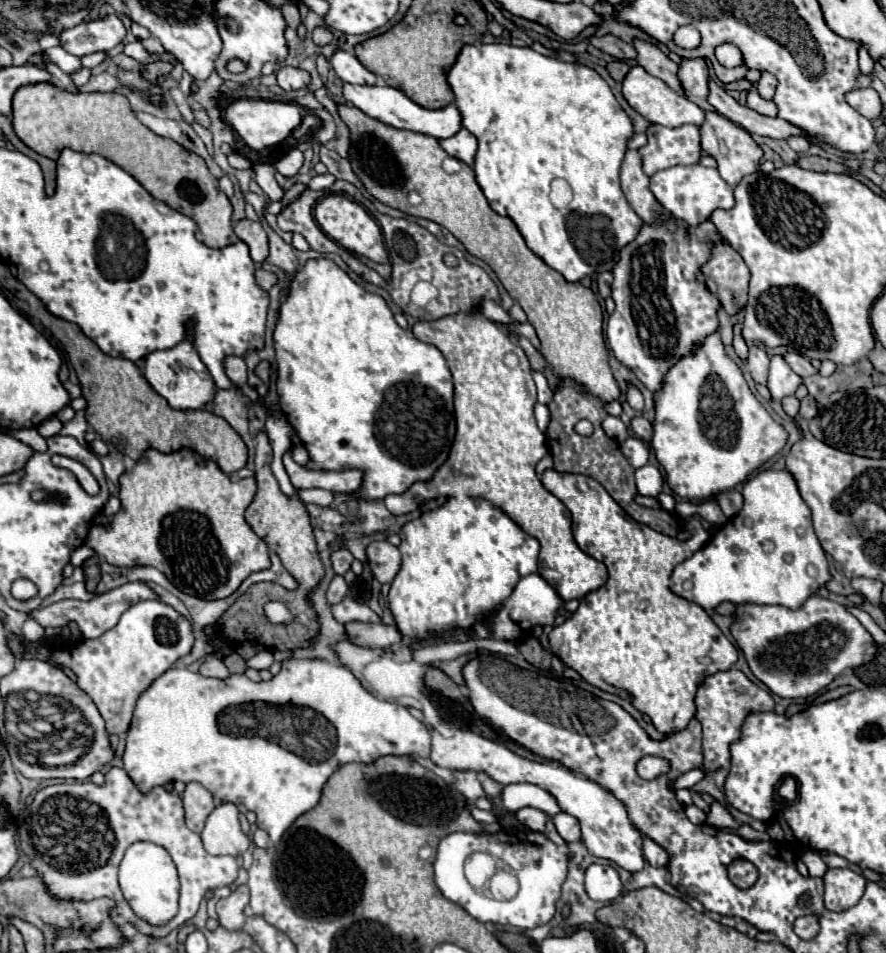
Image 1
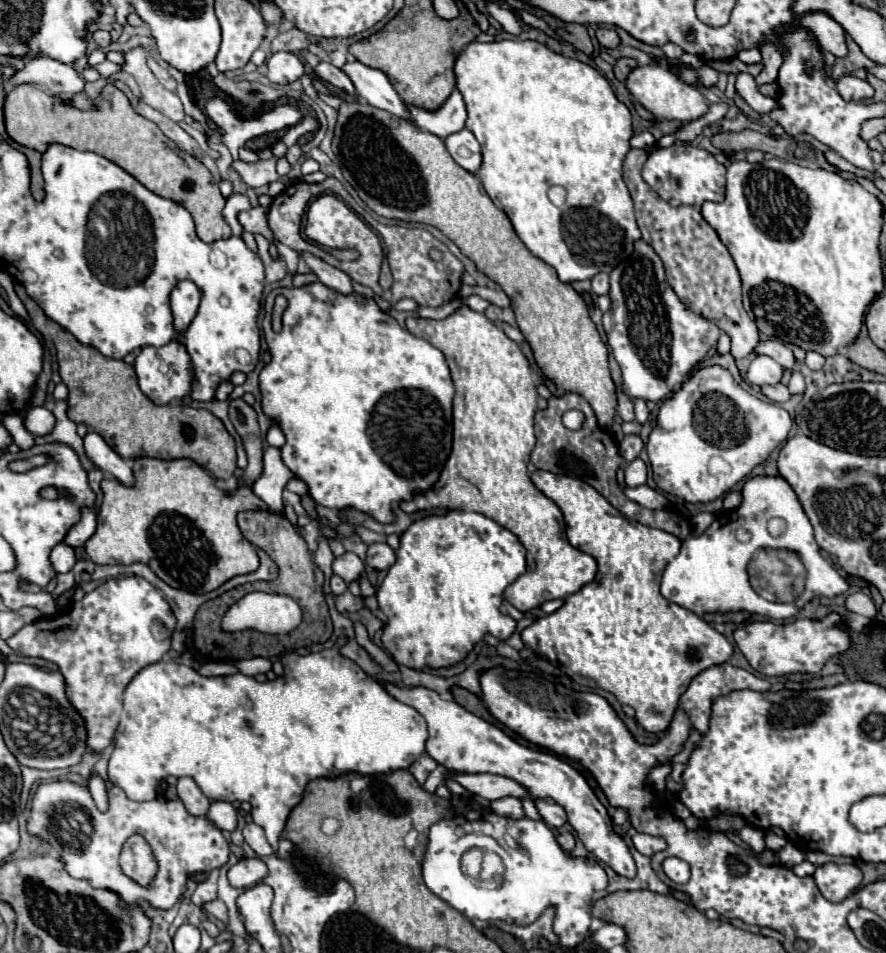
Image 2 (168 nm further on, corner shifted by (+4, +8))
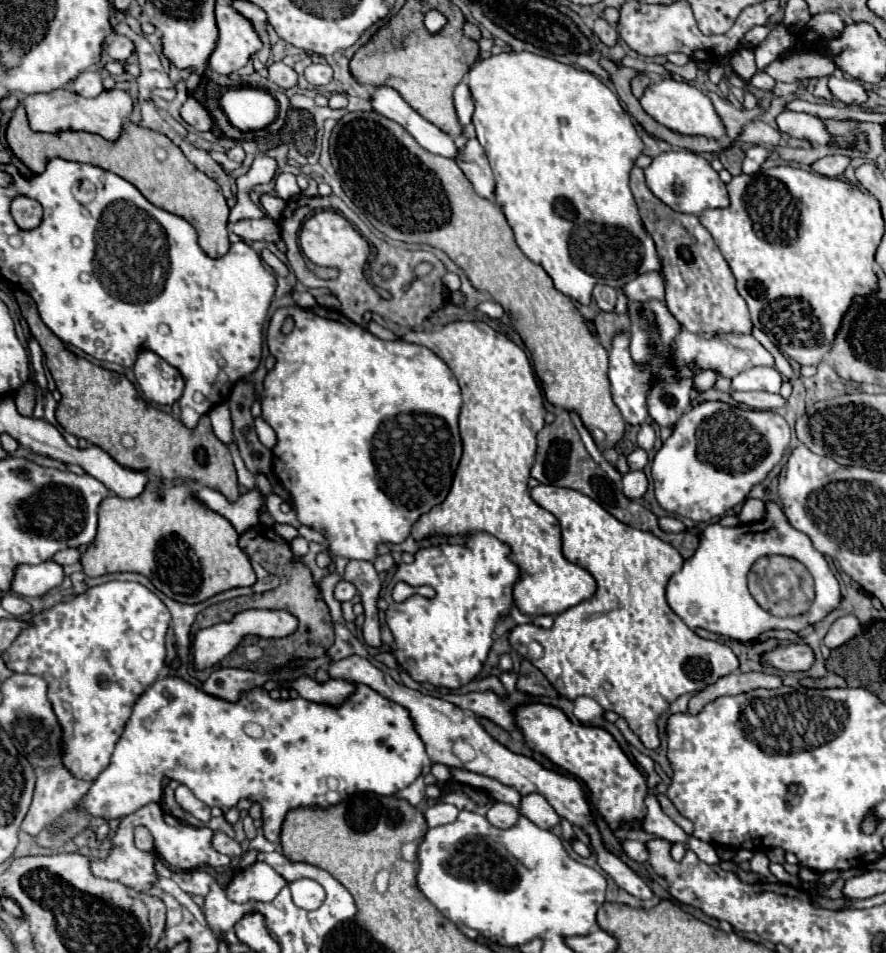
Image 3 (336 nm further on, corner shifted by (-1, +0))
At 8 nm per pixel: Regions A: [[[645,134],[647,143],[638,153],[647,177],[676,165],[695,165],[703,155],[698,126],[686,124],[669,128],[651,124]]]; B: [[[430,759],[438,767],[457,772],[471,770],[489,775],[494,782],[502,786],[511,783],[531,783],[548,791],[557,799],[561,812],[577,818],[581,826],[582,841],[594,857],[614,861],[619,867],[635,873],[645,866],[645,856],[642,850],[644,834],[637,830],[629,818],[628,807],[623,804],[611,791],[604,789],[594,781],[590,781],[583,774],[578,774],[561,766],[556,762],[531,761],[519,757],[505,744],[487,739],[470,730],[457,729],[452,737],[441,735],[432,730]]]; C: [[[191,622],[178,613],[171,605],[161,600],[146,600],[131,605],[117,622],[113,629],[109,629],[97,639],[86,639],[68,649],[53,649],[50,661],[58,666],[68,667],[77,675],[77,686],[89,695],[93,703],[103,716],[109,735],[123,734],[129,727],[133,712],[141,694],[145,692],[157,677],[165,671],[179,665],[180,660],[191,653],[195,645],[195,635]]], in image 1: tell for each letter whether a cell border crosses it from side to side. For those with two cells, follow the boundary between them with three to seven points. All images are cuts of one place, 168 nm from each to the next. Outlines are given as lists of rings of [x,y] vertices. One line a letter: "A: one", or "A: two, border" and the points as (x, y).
A: one
B: one
C: one

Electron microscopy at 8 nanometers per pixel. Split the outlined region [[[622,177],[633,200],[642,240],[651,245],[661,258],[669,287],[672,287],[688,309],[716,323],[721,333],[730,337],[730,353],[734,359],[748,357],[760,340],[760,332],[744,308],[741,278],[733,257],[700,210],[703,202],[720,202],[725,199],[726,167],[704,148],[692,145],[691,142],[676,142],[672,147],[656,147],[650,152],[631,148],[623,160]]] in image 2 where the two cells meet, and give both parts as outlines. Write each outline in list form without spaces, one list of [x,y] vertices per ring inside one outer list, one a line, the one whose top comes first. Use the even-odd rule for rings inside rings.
[[[676,142],[672,147],[653,148],[642,167],[642,178],[670,205],[701,208],[706,201],[720,202],[726,195],[726,167],[714,155],[691,142]]]
[[[631,148],[622,164],[622,177],[634,204],[634,214],[642,240],[651,245],[663,262],[669,287],[688,309],[716,323],[721,333],[731,340],[734,359],[744,359],[757,346],[759,330],[744,308],[739,270],[727,247],[707,221],[700,208],[674,206],[661,199],[642,178],[642,167],[649,152]]]

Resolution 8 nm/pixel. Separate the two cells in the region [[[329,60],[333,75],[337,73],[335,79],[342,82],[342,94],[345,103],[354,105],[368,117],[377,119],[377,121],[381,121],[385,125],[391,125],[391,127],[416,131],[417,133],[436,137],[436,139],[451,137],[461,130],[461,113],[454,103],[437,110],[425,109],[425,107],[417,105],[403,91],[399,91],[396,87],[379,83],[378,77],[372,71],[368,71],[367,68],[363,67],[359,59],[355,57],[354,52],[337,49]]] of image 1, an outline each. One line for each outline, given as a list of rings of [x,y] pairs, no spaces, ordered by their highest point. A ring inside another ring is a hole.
[[[337,49],[329,59],[333,75],[337,73],[337,81],[356,85],[370,85],[379,83],[378,77],[363,67],[354,52]]]
[[[342,82],[342,89],[346,104],[354,105],[368,117],[377,119],[385,125],[391,125],[391,127],[416,131],[417,133],[436,137],[436,139],[451,137],[457,134],[457,131],[461,130],[462,127],[461,113],[454,103],[450,103],[443,109],[425,109],[425,107],[411,101],[403,91],[384,83],[376,83],[370,86]]]

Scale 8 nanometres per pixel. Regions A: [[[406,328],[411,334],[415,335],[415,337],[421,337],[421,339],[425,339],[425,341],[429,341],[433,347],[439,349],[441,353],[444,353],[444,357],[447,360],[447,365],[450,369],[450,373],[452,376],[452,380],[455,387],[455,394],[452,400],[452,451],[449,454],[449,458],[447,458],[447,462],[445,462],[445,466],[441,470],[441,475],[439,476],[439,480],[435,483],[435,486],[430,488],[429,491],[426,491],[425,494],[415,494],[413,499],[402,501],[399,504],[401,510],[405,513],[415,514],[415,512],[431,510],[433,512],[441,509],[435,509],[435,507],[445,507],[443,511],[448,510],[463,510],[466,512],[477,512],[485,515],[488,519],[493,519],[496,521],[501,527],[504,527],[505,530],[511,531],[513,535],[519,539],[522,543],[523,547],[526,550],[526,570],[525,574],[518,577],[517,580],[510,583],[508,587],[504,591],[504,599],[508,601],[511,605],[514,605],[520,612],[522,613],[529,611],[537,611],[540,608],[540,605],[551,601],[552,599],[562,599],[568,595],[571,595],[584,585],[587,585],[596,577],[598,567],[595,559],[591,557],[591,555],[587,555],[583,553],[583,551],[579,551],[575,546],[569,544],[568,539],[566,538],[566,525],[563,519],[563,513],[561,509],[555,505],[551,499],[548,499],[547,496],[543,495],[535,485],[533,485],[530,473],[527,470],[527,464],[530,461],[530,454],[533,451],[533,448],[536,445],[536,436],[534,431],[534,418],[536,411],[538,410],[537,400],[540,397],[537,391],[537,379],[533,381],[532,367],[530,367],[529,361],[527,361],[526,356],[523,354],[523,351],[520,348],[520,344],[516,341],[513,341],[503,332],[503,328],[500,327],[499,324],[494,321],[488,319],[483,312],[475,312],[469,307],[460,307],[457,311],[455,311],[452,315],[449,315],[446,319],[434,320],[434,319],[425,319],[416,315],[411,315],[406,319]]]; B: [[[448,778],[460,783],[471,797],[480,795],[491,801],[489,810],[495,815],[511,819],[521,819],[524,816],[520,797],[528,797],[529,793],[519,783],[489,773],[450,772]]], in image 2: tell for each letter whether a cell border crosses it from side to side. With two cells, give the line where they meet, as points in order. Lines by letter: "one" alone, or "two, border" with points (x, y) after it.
A: one
B: two, border (519, 798), (507, 795), (491, 801)

